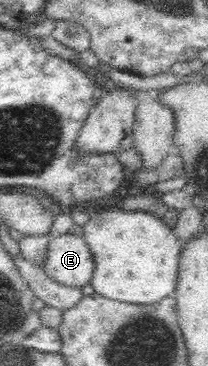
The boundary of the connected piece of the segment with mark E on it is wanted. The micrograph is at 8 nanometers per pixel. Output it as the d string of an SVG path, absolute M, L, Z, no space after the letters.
M63 232L50 238L48 260L42 269L60 284L83 288L92 282L95 256L84 236Z

